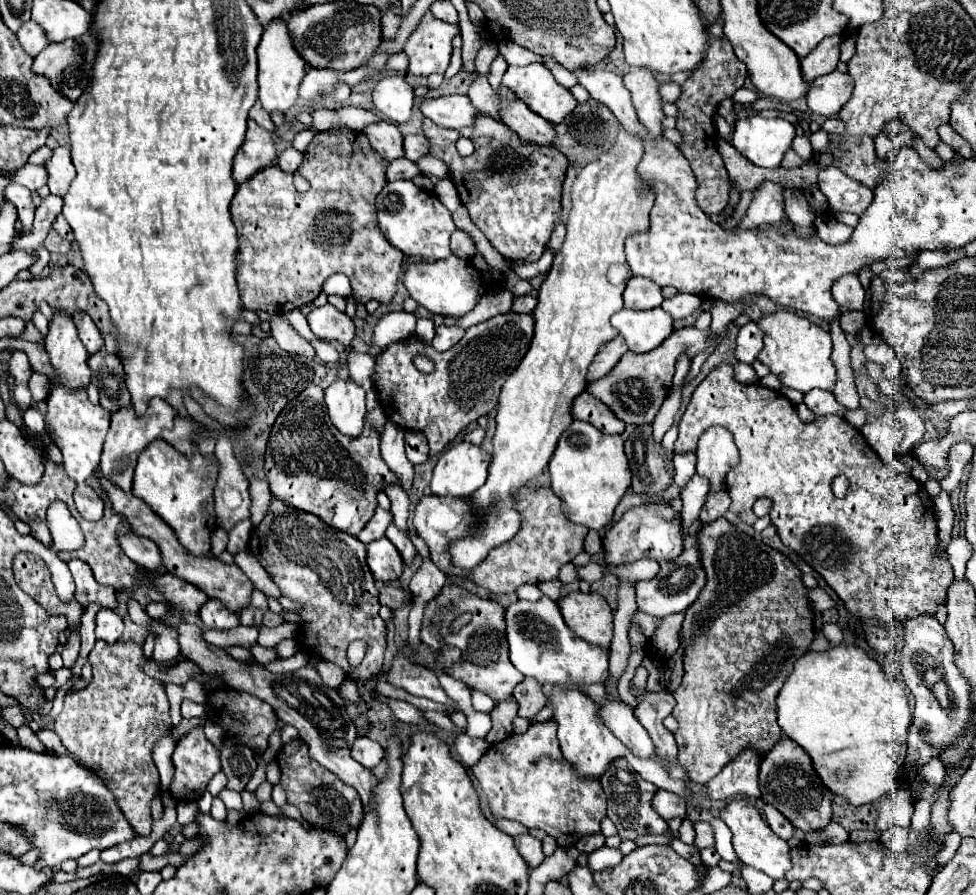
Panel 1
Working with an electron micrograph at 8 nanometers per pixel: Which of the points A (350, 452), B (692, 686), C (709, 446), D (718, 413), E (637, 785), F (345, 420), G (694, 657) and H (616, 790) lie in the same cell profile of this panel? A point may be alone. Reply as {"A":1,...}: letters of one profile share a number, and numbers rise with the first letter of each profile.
{"A":1,"B":2,"C":3,"D":4,"E":5,"F":6,"G":2,"H":5}

